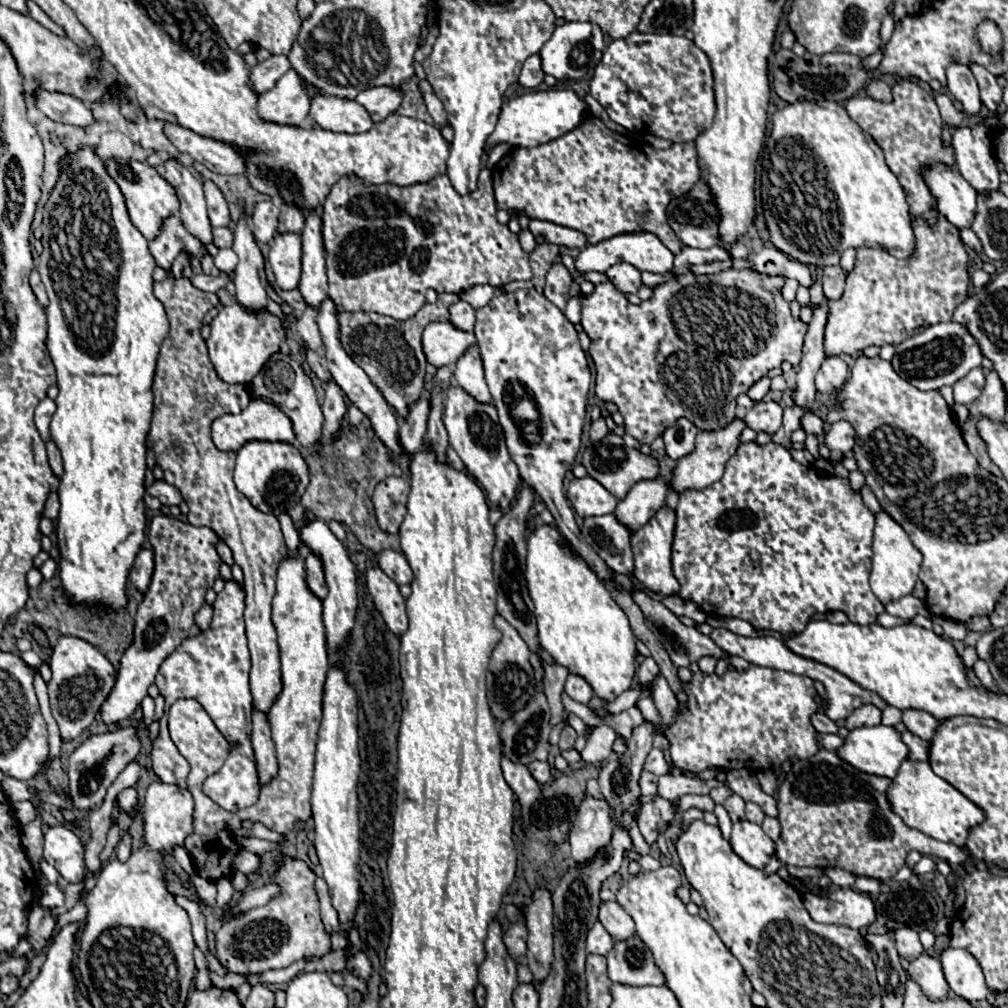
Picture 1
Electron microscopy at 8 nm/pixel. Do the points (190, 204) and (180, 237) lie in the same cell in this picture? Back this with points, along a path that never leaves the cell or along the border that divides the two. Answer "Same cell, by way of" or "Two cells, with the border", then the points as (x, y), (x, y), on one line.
Two cells, with the border (178, 215), (183, 221), (184, 227), (190, 232), (190, 235), (193, 235), (194, 239), (197, 239), (198, 243), (202, 244), (202, 247), (206, 247)

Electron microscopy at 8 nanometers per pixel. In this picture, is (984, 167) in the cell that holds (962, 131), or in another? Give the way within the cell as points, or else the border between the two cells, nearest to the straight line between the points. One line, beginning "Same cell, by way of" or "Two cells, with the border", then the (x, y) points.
Same cell, by way of (972, 147), (979, 155)

